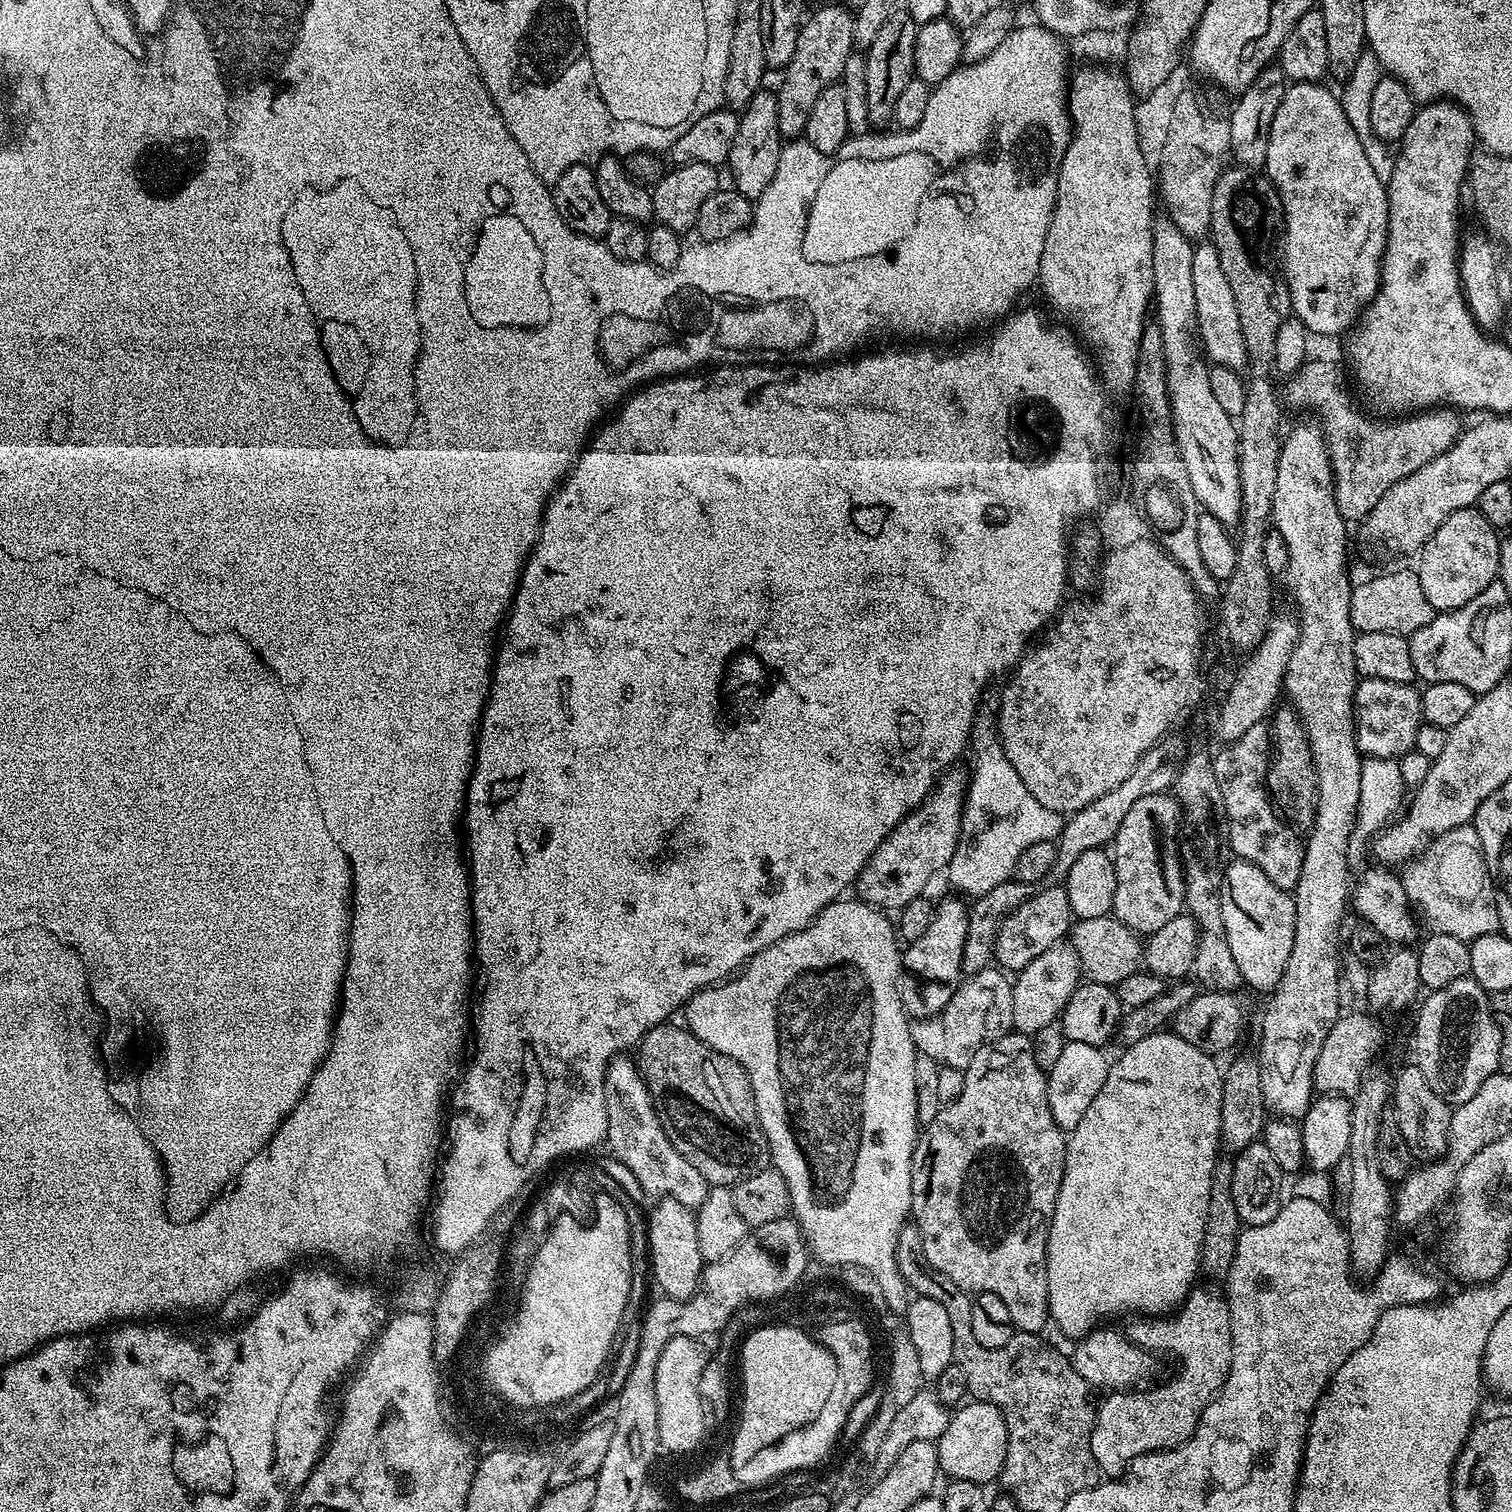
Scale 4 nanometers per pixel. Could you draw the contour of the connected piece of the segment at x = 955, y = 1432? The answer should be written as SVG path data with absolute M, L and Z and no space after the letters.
M984 1400L971 1403L965 1403L951 1413L946 1430L939 1440L935 1441L939 1471L943 1475L945 1472L945 1477L954 1480L969 1480L981 1486L988 1486L991 1480L993 1483L999 1477L1006 1458L1006 1422L998 1406L987 1404Z

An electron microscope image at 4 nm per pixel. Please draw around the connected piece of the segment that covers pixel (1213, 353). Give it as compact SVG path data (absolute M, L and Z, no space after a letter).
M1200 242L1193 247L1190 274L1194 278L1196 328L1203 355L1213 365L1243 369L1248 358L1246 342L1242 338L1242 326L1238 326L1238 306L1234 306L1234 293L1230 291L1230 282L1226 282L1222 262L1218 259L1218 250L1212 243Z

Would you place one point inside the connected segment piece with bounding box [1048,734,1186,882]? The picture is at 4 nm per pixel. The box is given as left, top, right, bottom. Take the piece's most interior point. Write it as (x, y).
(1095, 826)

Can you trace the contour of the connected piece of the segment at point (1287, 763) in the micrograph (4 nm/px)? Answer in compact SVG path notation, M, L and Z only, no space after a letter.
M1277 707L1270 716L1270 740L1274 747L1270 752L1266 787L1281 817L1297 829L1307 830L1316 817L1316 767L1300 715L1295 707L1287 707Z

